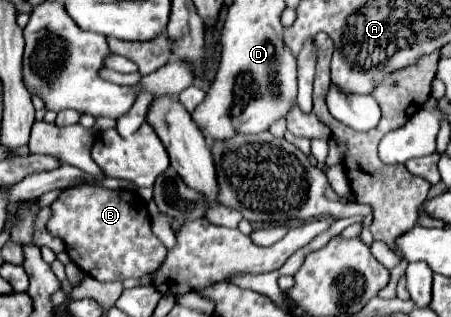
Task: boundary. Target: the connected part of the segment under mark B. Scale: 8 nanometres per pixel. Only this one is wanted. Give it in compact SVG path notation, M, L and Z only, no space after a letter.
M73 186L65 190L53 204L53 216L47 224L49 232L55 236L61 236L67 254L71 260L89 276L97 278L99 282L115 282L115 280L125 280L125 278L139 278L147 272L155 272L165 256L167 248L161 244L161 240L151 232L151 216L147 212L145 200L131 192L131 190L107 190L103 186Z

